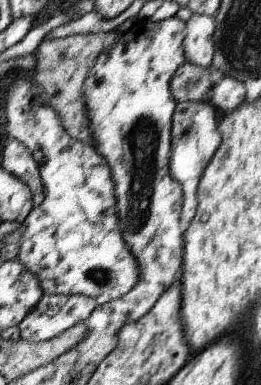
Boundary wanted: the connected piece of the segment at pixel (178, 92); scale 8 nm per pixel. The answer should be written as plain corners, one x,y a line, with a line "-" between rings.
184,62
170,80
171,94
180,102
206,100
212,91
208,68

